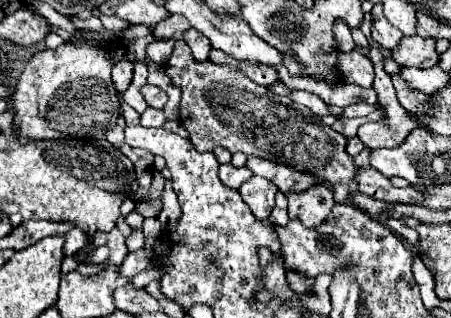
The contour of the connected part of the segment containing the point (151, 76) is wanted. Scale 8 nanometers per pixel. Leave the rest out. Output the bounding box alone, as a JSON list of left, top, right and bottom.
[148,64,170,90]

